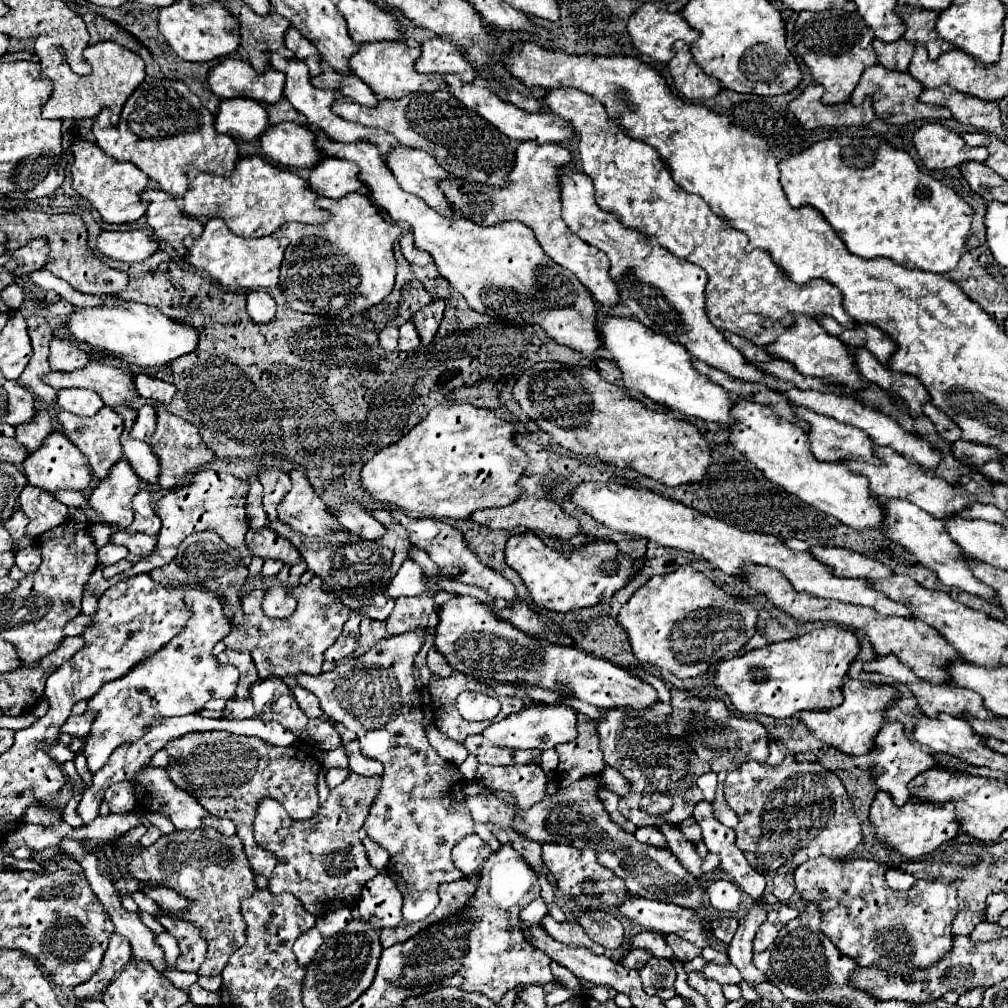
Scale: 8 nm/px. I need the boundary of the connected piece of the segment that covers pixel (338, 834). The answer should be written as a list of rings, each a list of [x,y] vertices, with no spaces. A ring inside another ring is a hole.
[[[351,771],[341,786],[329,792],[327,802],[319,806],[319,812],[305,822],[291,820],[277,800],[263,798],[257,806],[253,828],[257,844],[277,856],[269,892],[295,894],[305,910],[317,918],[335,912],[335,908],[355,908],[361,886],[377,874],[367,862],[359,830],[379,792],[379,784],[381,776],[359,776]]]

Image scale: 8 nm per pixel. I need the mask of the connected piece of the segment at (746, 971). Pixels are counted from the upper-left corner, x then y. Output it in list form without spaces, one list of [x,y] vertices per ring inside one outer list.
[[[755,906],[749,910],[749,914],[739,920],[739,928],[729,944],[729,960],[731,964],[735,964],[743,976],[743,980],[747,980],[749,984],[759,984],[759,982],[765,982],[765,974],[759,972],[755,966],[753,966],[753,936],[755,932],[759,930],[759,926],[765,922],[767,918],[767,912],[763,910],[763,906]]]

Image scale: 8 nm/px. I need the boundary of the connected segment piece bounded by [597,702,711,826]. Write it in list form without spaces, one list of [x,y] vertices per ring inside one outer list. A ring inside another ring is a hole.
[[[655,704],[653,708],[645,712],[623,712],[623,710],[603,710],[603,720],[597,722],[599,738],[601,738],[601,750],[605,754],[605,762],[619,770],[633,786],[631,794],[621,798],[619,808],[621,814],[631,820],[637,826],[657,826],[661,822],[681,824],[687,820],[695,804],[703,800],[701,790],[697,788],[697,778],[705,772],[709,772],[709,764],[699,760],[695,750],[687,746],[687,742],[679,736],[671,736],[667,730],[667,718],[671,712],[669,704]],[[653,790],[657,794],[665,794],[673,800],[673,806],[669,812],[661,816],[651,816],[639,808],[643,792]]]

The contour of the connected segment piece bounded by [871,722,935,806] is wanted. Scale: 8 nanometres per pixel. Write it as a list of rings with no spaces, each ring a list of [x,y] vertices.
[[[887,722],[879,734],[875,736],[875,750],[879,754],[877,762],[871,766],[875,786],[883,792],[889,792],[895,806],[903,806],[909,800],[907,784],[921,772],[935,766],[935,758],[929,752],[923,752],[911,744],[911,740],[905,736],[905,726],[901,722]]]

